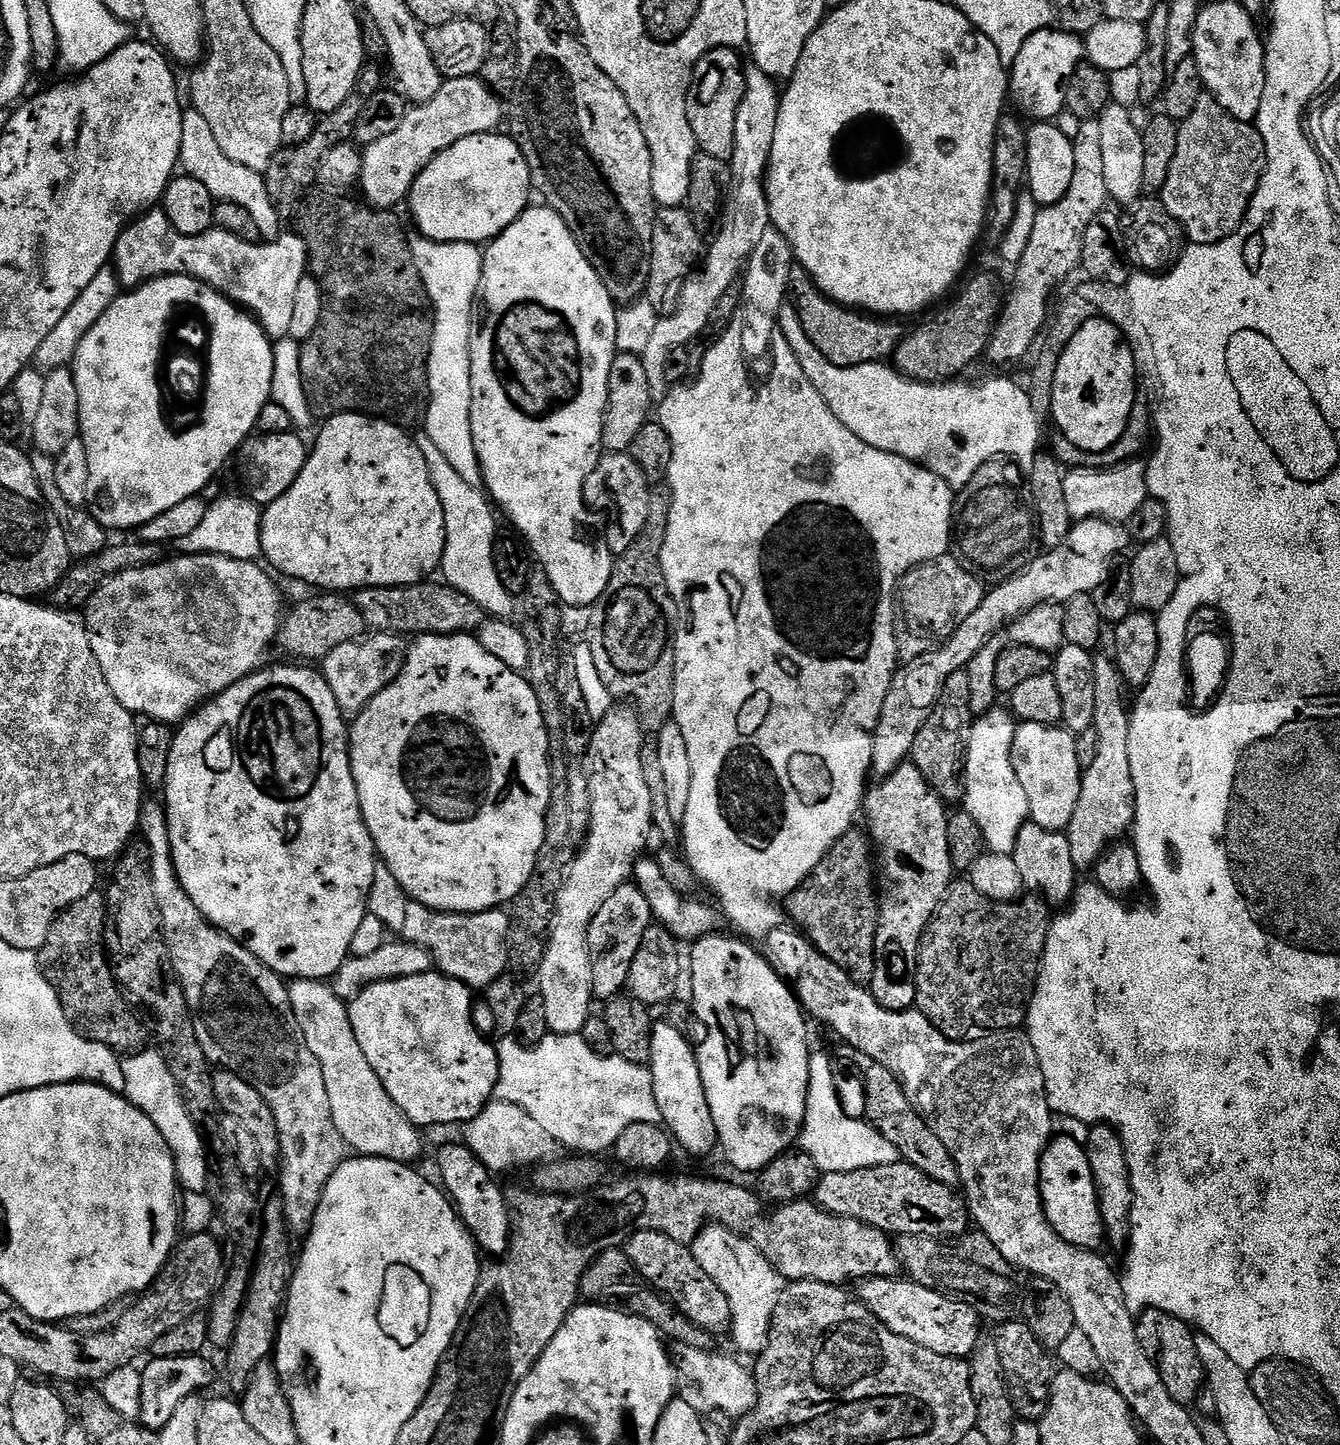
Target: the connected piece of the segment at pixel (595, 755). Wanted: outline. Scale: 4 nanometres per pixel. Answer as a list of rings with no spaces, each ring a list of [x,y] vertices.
[[[616,706],[613,707],[612,711],[606,713],[606,715],[599,717],[598,723],[595,725],[595,731],[592,733],[592,744],[589,745],[586,751],[586,759],[588,758],[586,773],[589,778],[590,792],[590,822],[587,835],[583,837],[578,851],[573,855],[572,861],[568,864],[568,869],[564,872],[564,881],[556,898],[556,910],[552,914],[552,923],[548,925],[548,938],[544,941],[544,961],[538,969],[538,977],[540,976],[540,992],[538,992],[538,996],[539,999],[544,1001],[544,1005],[546,1006],[548,1031],[558,1036],[574,1036],[585,1031],[583,1029],[584,1023],[587,1022],[588,1015],[592,1012],[592,1004],[594,1005],[592,994],[593,953],[588,946],[588,927],[594,918],[594,914],[598,914],[598,910],[602,910],[602,902],[606,902],[606,898],[610,898],[610,894],[614,894],[614,890],[618,890],[618,886],[629,883],[636,866],[636,861],[645,855],[644,847],[648,844],[648,835],[653,835],[654,832],[654,825],[652,823],[652,793],[654,788],[653,785],[648,785],[648,780],[644,777],[644,736],[646,737],[646,732],[642,727],[641,717],[631,707]]]

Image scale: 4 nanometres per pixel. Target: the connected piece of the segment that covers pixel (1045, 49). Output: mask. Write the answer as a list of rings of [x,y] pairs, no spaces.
[[[1049,26],[1030,34],[1030,38],[1026,38],[1022,50],[1018,50],[1018,58],[1014,58],[1014,62],[1010,66],[1008,86],[1011,103],[1016,103],[1029,116],[1029,121],[1055,121],[1059,113],[1065,111],[1062,89],[1085,56],[1084,40],[1077,33],[1061,32],[1059,27]]]

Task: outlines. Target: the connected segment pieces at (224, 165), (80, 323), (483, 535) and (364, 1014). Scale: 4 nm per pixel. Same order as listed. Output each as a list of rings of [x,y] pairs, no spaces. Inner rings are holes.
[[[194,110],[185,111],[182,118],[179,167],[187,175],[198,178],[198,182],[202,182],[202,186],[206,186],[206,190],[210,190],[213,200],[234,202],[238,206],[243,206],[249,212],[250,218],[254,218],[260,235],[265,241],[275,240],[277,236],[281,235],[280,216],[282,216],[282,212],[270,198],[263,175],[250,170],[250,166],[238,166],[238,162],[234,162],[234,158],[226,158],[226,154],[222,154],[222,146],[218,146],[218,142],[214,138],[206,118],[202,118],[202,114],[198,114]]]
[[[104,267],[98,274],[94,274],[94,278],[86,286],[86,290],[82,290],[82,294],[78,294],[78,298],[66,310],[66,314],[62,314],[62,320],[58,322],[58,326],[54,326],[54,330],[50,330],[50,334],[46,334],[42,346],[38,346],[36,351],[35,366],[24,368],[22,374],[18,374],[16,383],[10,389],[11,395],[18,398],[18,406],[22,410],[22,418],[25,422],[31,422],[38,415],[44,388],[46,387],[45,373],[43,371],[39,372],[36,367],[44,368],[43,370],[69,367],[72,359],[76,357],[76,351],[82,342],[82,338],[86,338],[86,334],[94,326],[94,322],[98,322],[98,318],[102,318],[102,314],[106,314],[106,310],[110,310],[110,306],[117,296],[121,295],[121,292],[122,285],[117,280],[115,271],[111,267]]]
[[[420,430],[420,433],[415,433],[414,439],[422,450],[422,458],[426,458],[434,490],[438,490],[438,498],[442,502],[442,514],[446,518],[443,579],[462,594],[474,598],[474,602],[478,602],[478,606],[482,606],[482,610],[489,617],[511,617],[514,612],[514,597],[506,590],[506,586],[502,586],[502,578],[498,578],[498,570],[494,566],[494,542],[498,525],[496,525],[497,513],[489,497],[484,492],[473,490],[456,473],[450,462],[446,462],[446,458],[438,451],[438,446],[430,442],[427,431]]]
[[[439,970],[418,974],[414,978],[383,980],[363,988],[348,1004],[354,1038],[374,1066],[386,1094],[419,1128],[465,1124],[479,1114],[493,1097],[500,1073],[499,1051],[478,1032],[472,1023],[473,989]]]

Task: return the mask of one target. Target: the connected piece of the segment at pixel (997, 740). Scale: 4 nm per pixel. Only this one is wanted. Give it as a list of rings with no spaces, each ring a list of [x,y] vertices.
[[[996,706],[975,723],[966,732],[962,808],[978,822],[987,851],[999,852],[1002,848],[1000,835],[1008,820],[1008,808],[1024,804],[1024,791],[1012,769],[1012,739],[1016,733],[1017,721],[1011,711],[1004,709],[1003,712],[1000,706]]]

